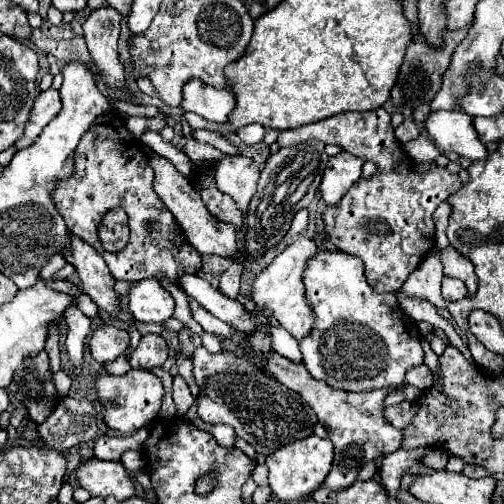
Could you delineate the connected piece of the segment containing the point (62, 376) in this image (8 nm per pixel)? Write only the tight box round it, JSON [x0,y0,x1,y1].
[53,370,71,392]

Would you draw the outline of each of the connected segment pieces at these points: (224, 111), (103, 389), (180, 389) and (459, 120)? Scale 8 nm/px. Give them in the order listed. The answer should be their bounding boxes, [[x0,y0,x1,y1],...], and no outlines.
[[181,80,235,122],[93,370,163,434],[173,374,195,416],[425,110,487,162]]

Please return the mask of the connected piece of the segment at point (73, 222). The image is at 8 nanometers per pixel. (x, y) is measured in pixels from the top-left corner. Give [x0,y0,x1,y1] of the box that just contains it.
[51,112,201,282]

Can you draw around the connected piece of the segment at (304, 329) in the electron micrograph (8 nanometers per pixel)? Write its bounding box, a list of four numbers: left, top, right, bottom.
[251,236,317,340]

